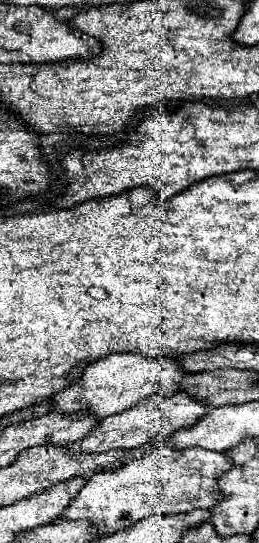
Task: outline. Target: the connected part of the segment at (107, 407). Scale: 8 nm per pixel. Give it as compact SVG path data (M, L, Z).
M110 354L102 360L96 360L94 364L88 364L82 378L70 388L52 396L52 402L54 402L54 410L62 414L72 414L88 408L98 418L106 418L106 416L124 412L128 408L134 408L154 394L160 394L164 398L178 394L180 380L184 380L184 376L192 376L192 372L186 372L178 358L150 358L142 354Z

